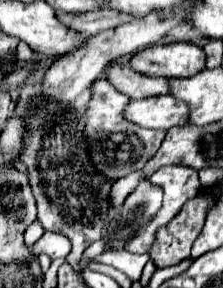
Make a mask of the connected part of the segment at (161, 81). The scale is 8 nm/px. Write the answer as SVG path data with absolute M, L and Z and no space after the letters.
M112 64L106 72L106 78L132 100L170 94L168 78L146 78L144 74L134 72L130 64Z

